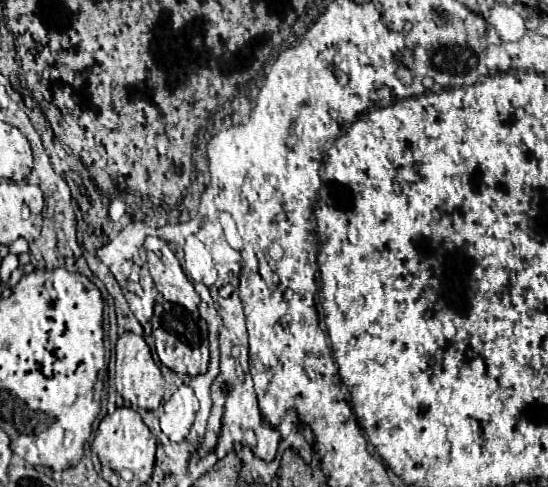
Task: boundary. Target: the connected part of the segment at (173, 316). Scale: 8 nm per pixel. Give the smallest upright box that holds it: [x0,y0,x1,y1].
[150,302,208,376]

